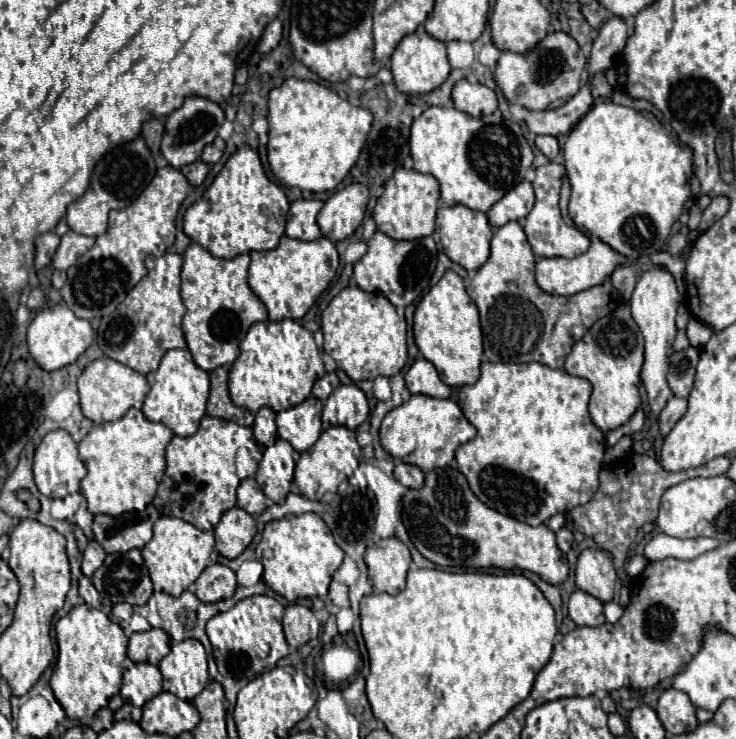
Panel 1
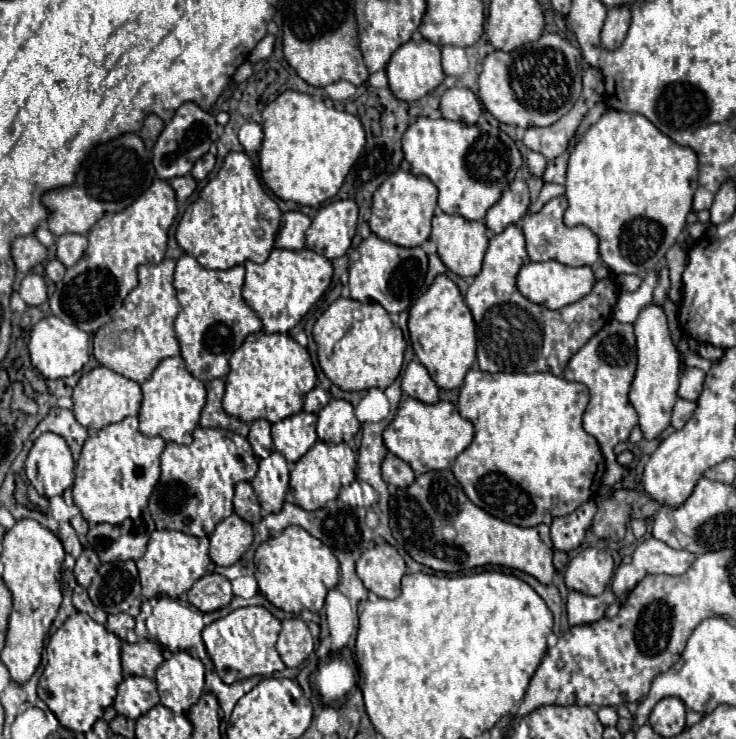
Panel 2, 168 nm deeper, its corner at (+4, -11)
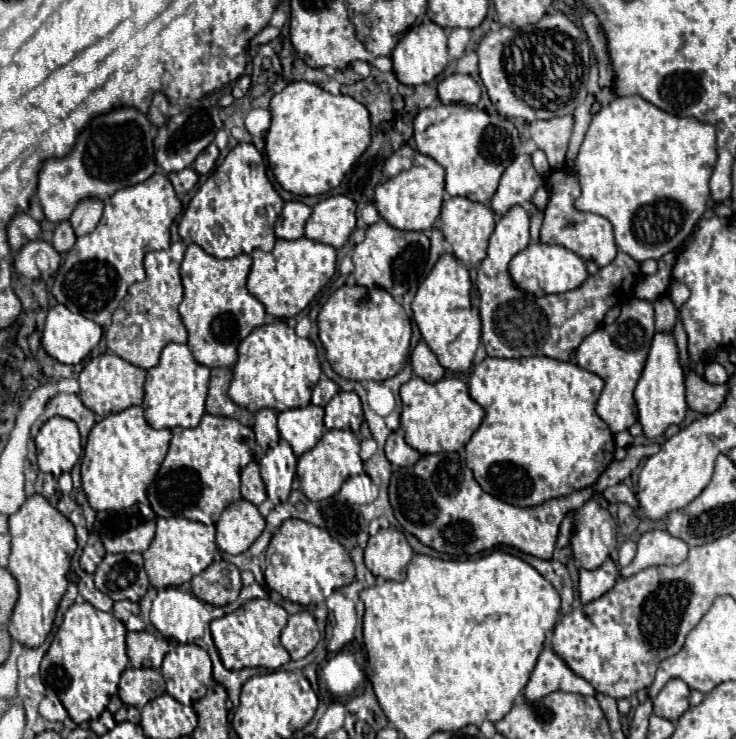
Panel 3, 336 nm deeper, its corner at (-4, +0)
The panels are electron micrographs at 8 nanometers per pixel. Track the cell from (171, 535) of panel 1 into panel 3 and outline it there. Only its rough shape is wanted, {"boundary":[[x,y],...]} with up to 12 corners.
{"boundary":[[158,519],[142,553],[152,587],[180,587],[216,553],[216,527]]}

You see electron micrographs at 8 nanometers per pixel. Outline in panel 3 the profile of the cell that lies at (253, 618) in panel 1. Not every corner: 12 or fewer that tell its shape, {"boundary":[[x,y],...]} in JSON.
{"boundary":[[250,599],[214,619],[212,639],[226,669],[276,669],[288,613]]}

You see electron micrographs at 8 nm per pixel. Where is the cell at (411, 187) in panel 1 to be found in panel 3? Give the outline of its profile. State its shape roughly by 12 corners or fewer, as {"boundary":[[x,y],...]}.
{"boundary":[[400,147],[384,165],[374,205],[402,231],[434,227],[445,171]]}

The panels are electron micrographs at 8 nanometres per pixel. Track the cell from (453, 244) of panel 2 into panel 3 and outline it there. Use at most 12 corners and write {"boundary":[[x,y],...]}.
{"boundary":[[452,197],[440,231],[462,263],[486,259],[494,231],[488,205]]}

